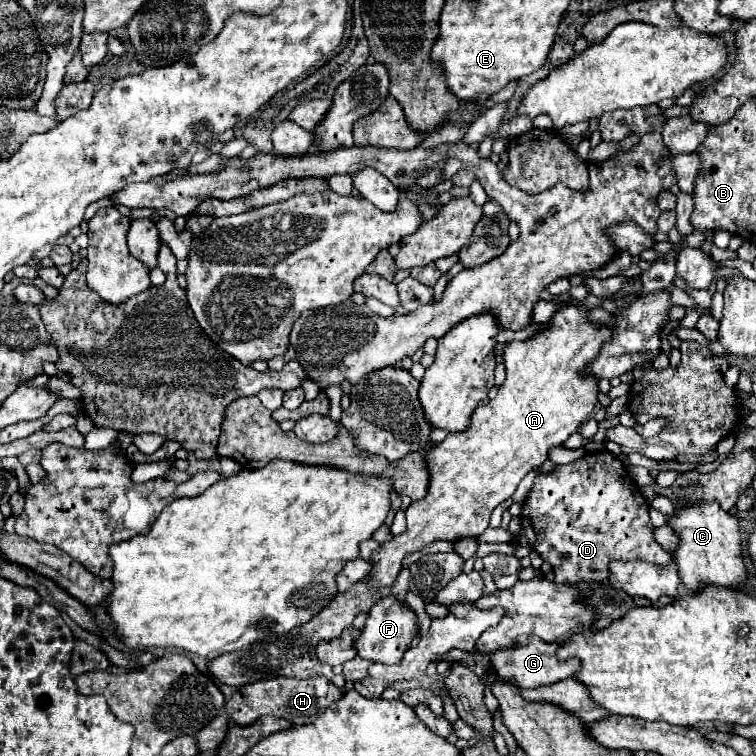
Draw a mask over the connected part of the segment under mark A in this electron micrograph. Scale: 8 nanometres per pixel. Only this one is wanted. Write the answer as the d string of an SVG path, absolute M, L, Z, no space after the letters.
M569 303L555 311L545 329L505 347L505 383L495 399L473 411L465 431L449 433L445 441L429 451L425 459L431 469L429 493L425 499L409 505L407 531L373 553L373 587L391 585L407 553L419 551L431 541L477 537L489 527L493 509L507 501L519 481L547 459L549 449L563 445L593 413L599 403L599 379L585 369L611 337L613 329L593 323L589 309Z

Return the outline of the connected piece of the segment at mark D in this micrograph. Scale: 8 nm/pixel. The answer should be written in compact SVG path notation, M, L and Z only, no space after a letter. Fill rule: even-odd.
M609 451L589 453L575 463L557 465L551 475L537 477L523 503L521 523L531 549L553 565L557 583L605 581L613 559L647 561L659 567L673 561L671 553L653 539L649 505L641 489Z

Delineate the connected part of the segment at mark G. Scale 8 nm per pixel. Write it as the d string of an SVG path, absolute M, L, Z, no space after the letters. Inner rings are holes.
M519 637L515 649L493 653L491 667L497 671L499 677L511 679L511 681L515 681L515 685L519 685L523 689L535 689L541 685L551 685L555 681L575 677L575 673L581 669L581 661L577 657L571 657L567 661L559 661L557 659L559 649L561 649L561 645L541 641L539 637Z

